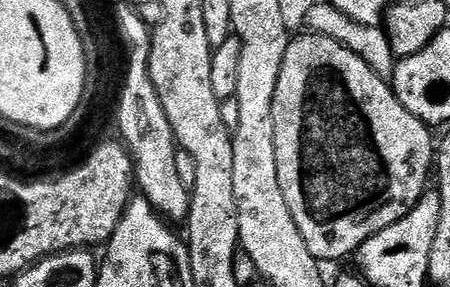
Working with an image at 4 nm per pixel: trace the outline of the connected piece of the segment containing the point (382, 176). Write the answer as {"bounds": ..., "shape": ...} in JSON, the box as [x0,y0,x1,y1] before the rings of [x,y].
{"bounds":[274,34,434,261],"shape":[[[307,34],[300,35],[297,39],[295,36],[289,42],[286,61],[282,61],[282,73],[278,77],[278,89],[274,95],[274,149],[277,153],[278,185],[281,186],[286,205],[293,214],[298,233],[302,235],[302,240],[306,241],[310,253],[319,261],[344,259],[347,255],[348,258],[355,256],[360,246],[370,241],[370,237],[382,233],[382,229],[390,229],[394,221],[402,221],[402,217],[406,217],[406,213],[410,213],[410,209],[418,205],[424,192],[429,190],[428,175],[430,179],[434,171],[434,131],[427,123],[418,121],[418,117],[414,117],[414,113],[410,113],[410,109],[406,109],[402,101],[398,101],[389,80],[378,77],[378,73],[374,73],[374,69],[370,69],[370,65],[366,65],[366,61],[362,61],[358,53],[346,49],[330,37]]]}

